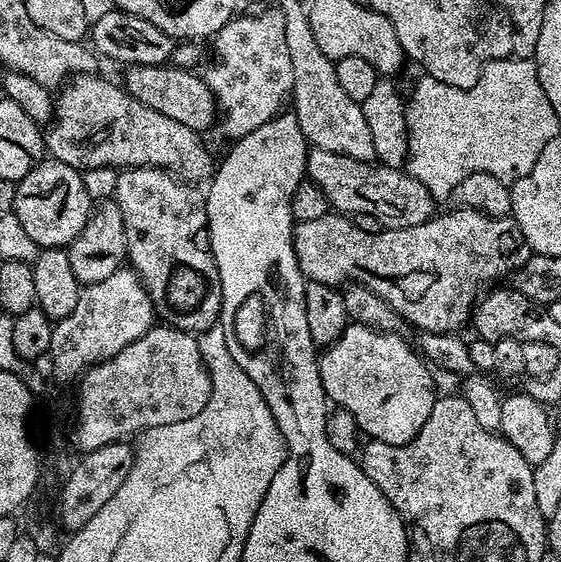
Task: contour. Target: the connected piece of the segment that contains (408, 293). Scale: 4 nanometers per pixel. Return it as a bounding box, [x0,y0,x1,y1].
[293,206,531,333]

